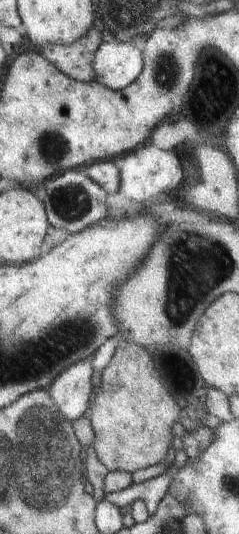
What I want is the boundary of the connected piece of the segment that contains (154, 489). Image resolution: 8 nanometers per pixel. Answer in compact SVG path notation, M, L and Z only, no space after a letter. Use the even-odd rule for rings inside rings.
M179 450L176 453L174 463L162 474L146 480L142 483L134 483L130 489L126 491L116 491L114 493L106 493L105 499L111 503L116 503L120 508L124 509L128 505L132 505L138 499L144 499L147 504L150 515L156 515L160 503L164 501L164 497L170 493L176 471L180 471L186 463L188 457L185 450Z

